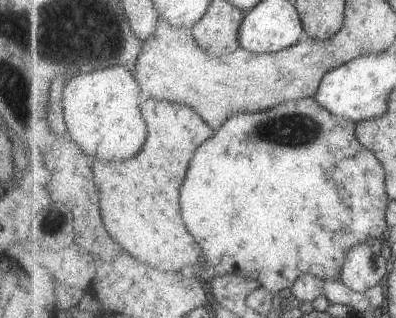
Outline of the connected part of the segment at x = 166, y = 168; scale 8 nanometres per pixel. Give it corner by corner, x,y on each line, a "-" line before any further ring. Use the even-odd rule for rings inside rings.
144,97
142,109
149,129
145,149
125,163
93,162
103,221
111,237
140,262
164,272
179,272
183,267
193,269
203,251
185,227
179,189
197,148
216,131
185,104

